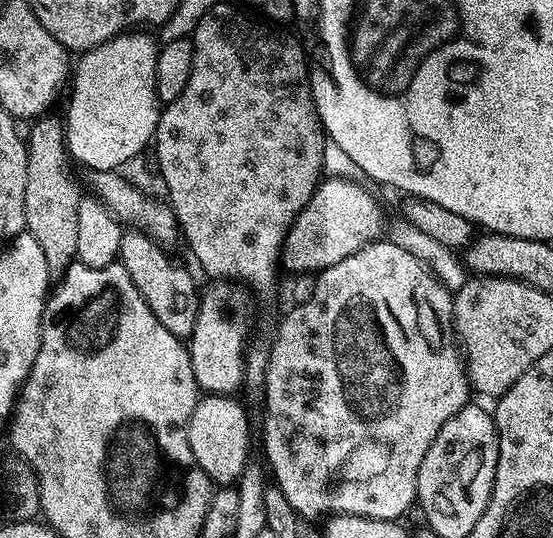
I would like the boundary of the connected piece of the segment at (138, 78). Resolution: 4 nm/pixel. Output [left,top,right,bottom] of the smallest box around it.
[66,31,162,170]

